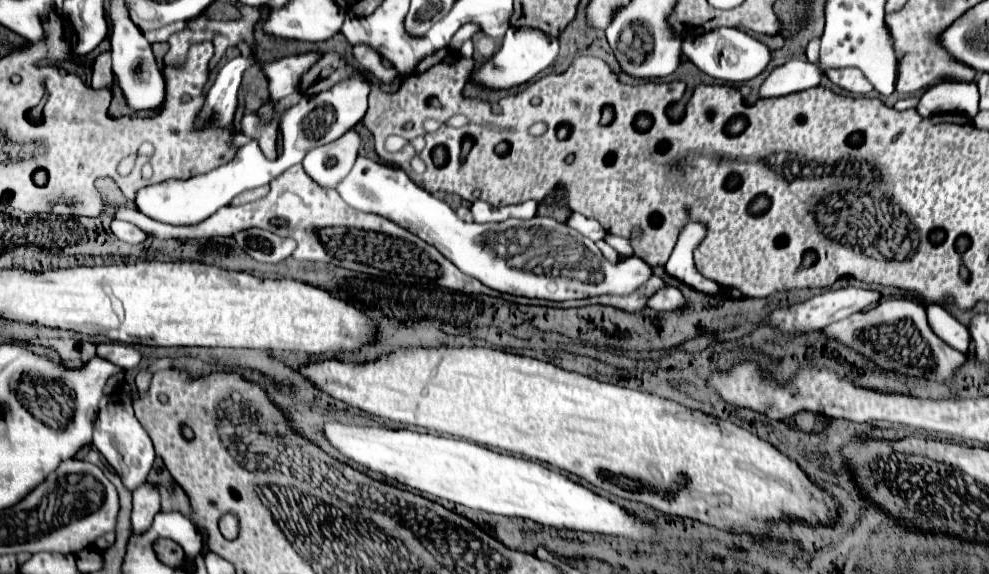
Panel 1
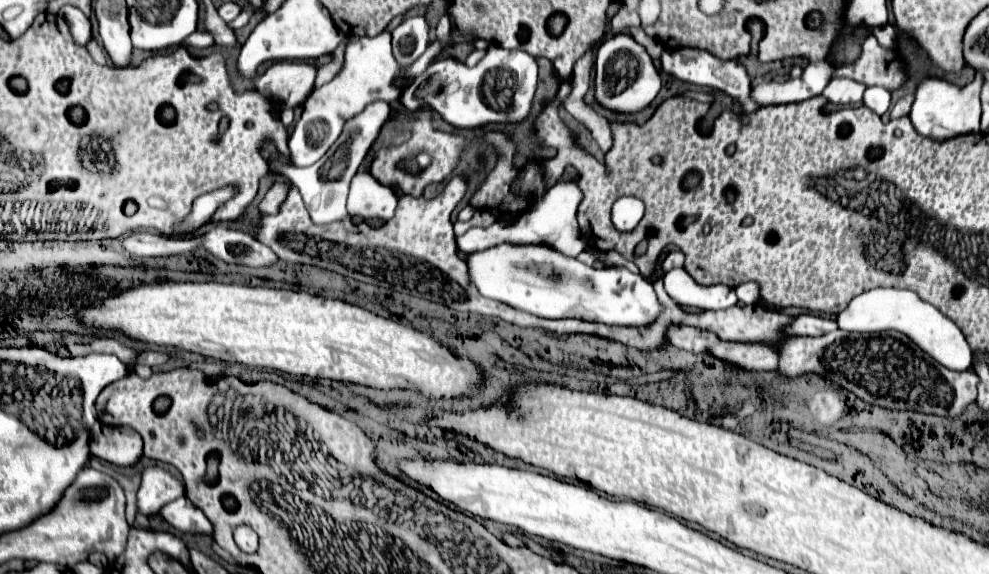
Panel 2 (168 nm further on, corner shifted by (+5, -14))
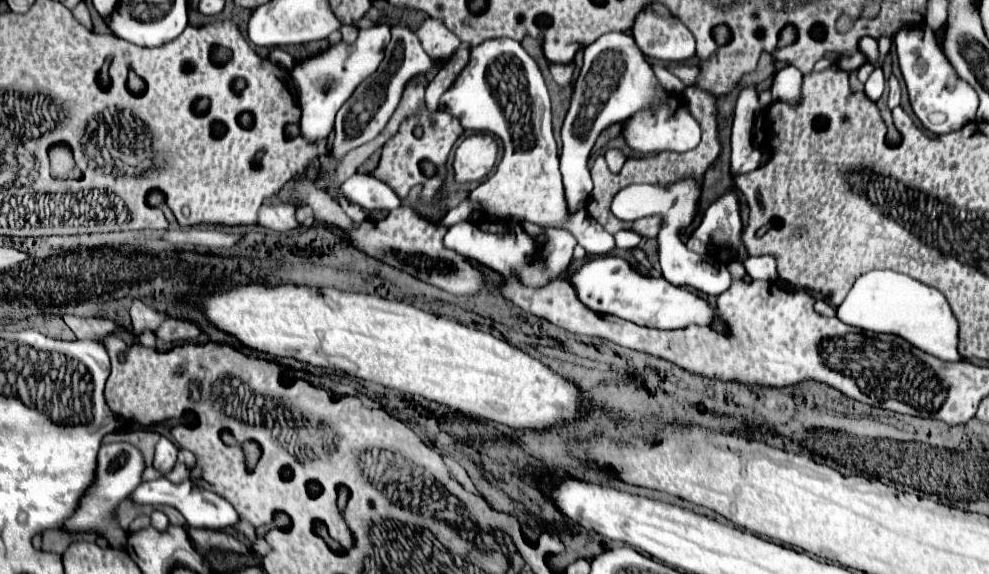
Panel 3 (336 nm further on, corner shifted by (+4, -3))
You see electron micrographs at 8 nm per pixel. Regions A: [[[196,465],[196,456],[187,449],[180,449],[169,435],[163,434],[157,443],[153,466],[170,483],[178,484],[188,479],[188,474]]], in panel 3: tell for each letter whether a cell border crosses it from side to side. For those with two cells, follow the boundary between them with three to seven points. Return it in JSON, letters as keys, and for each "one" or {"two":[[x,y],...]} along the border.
{"A":{"two":[[180,449],[174,464],[166,475]]}}

